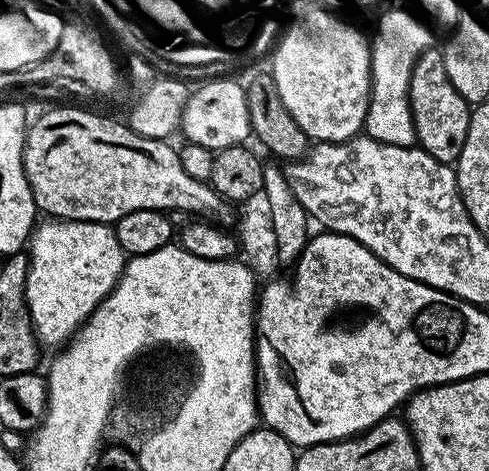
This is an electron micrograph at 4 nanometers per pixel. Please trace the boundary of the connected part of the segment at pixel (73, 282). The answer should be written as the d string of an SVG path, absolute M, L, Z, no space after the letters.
M53 219L44 222L33 230L28 242L27 305L37 340L45 348L59 348L73 338L97 305L116 287L124 271L126 254L109 224Z

